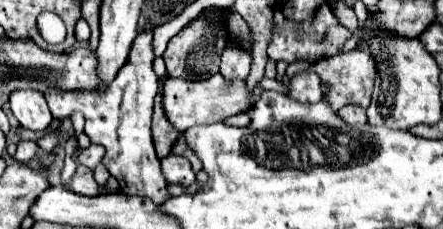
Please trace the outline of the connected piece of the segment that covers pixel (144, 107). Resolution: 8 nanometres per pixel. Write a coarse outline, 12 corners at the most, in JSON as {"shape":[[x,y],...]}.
{"shape":[[153,33],[105,89],[43,91],[55,119],[85,117],[121,193],[165,201],[151,139]]}

